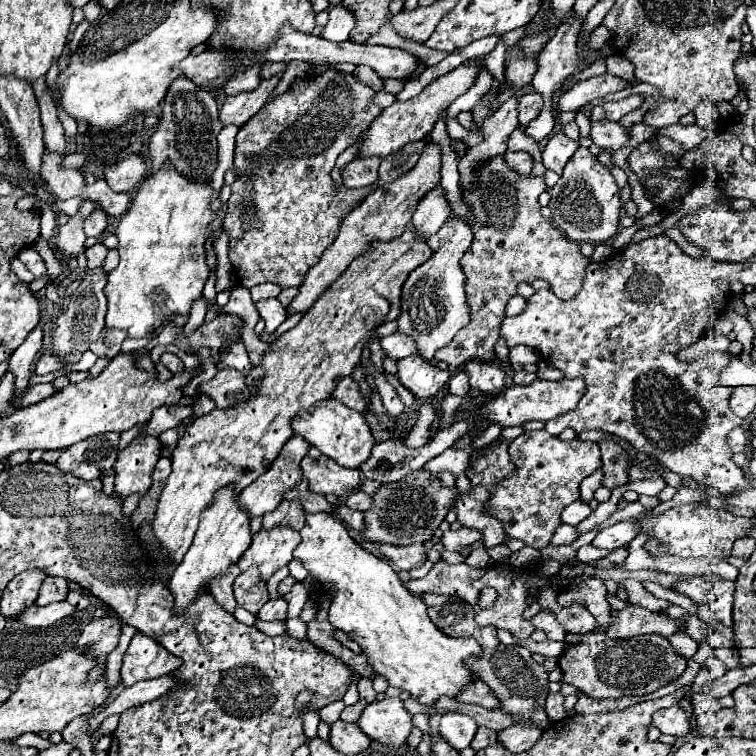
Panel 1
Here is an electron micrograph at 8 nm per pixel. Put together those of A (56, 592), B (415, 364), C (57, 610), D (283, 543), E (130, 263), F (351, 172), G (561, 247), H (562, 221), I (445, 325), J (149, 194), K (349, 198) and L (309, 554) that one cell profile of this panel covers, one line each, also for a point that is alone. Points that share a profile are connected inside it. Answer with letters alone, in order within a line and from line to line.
A
B
C
D
E J
F
G
H
I
K
L

